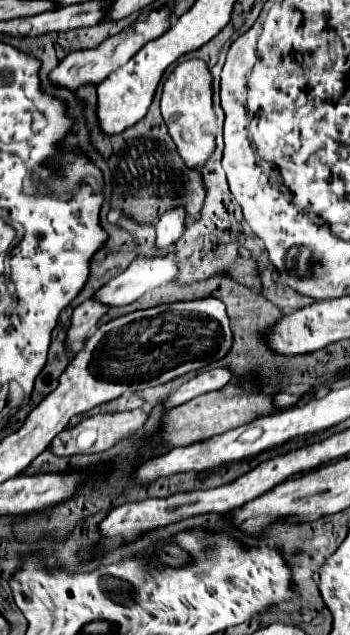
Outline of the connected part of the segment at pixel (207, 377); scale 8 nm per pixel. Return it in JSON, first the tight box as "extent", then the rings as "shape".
{"extent":[160,369,232,409],"shape":[[[210,369],[210,371],[202,371],[198,373],[194,379],[190,379],[188,383],[180,385],[178,389],[174,389],[168,397],[164,397],[160,403],[170,409],[176,407],[180,403],[186,403],[188,399],[194,399],[198,395],[204,395],[208,391],[218,391],[222,389],[228,381],[232,379],[232,373],[228,369]]]}

